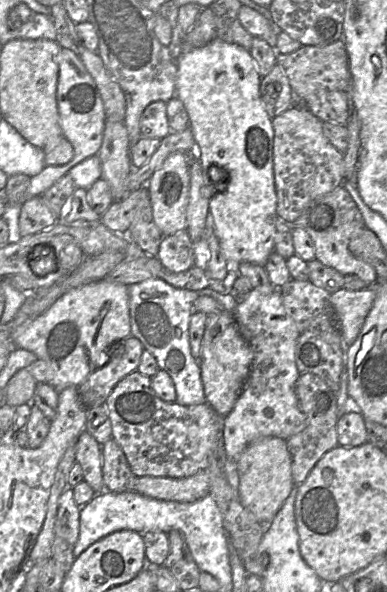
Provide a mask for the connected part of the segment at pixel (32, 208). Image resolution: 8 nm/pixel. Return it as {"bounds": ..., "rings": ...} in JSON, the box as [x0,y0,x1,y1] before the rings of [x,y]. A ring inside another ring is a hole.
{"bounds":[19,196,58,237],"rings":[[[41,196],[29,198],[19,207],[19,235],[24,237],[49,229],[58,220]]]}

